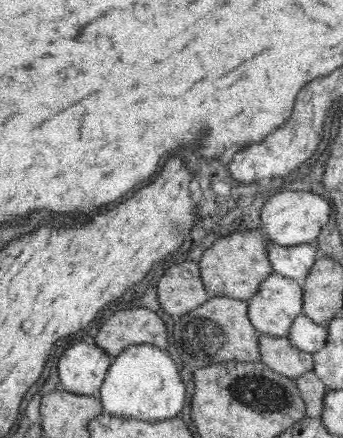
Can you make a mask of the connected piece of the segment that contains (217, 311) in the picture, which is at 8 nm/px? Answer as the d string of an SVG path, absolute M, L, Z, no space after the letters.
M210 297L194 311L176 319L172 336L174 336L172 356L176 356L176 364L180 364L180 356L188 364L188 340L196 344L196 352L204 352L204 356L211 364L230 360L260 361L259 333L250 323L247 300Z

